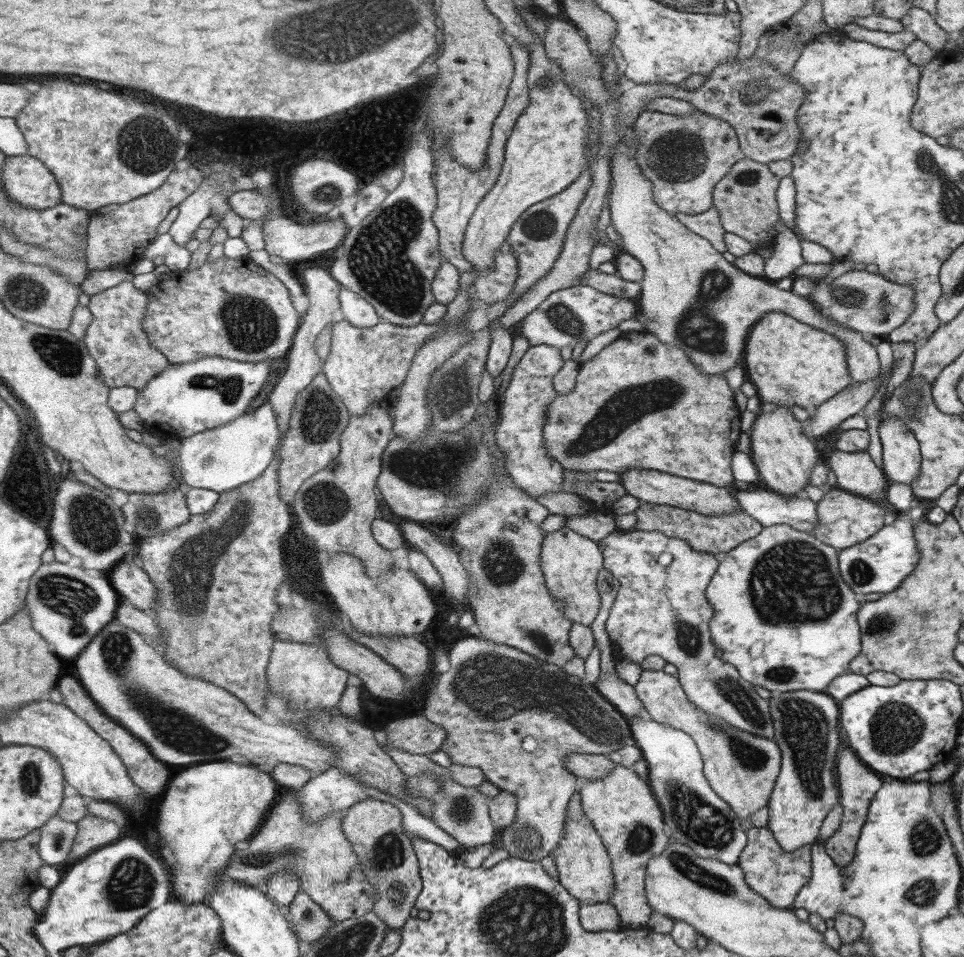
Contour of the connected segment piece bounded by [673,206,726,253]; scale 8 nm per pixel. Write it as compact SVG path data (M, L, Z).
M713 206L701 214L695 214L693 216L680 213L675 213L673 216L683 227L686 227L687 230L707 240L716 252L726 252L723 240L725 231L723 231L719 222L719 214Z

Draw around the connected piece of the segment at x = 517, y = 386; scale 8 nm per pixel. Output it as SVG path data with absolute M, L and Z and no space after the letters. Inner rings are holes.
M547 345L531 346L523 353L520 361L512 368L507 388L502 392L497 420L494 424L494 439L498 450L502 452L504 468L513 482L531 498L542 494L563 491L575 493L578 482L593 480L592 475L573 470L562 470L555 459L547 456L542 437L542 424L547 405L556 397L552 387L552 378L562 367L563 360L559 349Z

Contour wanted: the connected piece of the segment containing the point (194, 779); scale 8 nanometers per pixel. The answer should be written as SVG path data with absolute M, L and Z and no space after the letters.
M235 757L231 758L231 762L207 762L207 766L205 766L205 764L199 764L199 766L187 768L187 770L183 770L183 772L167 786L165 793L161 796L163 804L161 804L161 810L159 810L157 816L157 832L161 844L170 847L176 859L176 865L170 867L174 880L173 900L187 904L205 903L206 898L210 896L210 890L214 889L217 881L231 881L231 879L225 875L225 870L229 868L229 862L231 862L231 858L233 858L233 854L235 854L235 842L239 842L239 840L243 840L243 838L249 840L249 838L259 830L261 822L265 820L266 815L275 803L275 785L277 784L270 777L267 770L259 770L259 766L255 766L255 762L248 761L247 758Z

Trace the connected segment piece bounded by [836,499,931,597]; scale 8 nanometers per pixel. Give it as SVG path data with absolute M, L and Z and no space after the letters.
M923 499L923 502L922 500L919 500L917 506L911 508L909 513L905 514L903 512L899 512L899 514L896 515L895 520L891 524L881 526L880 529L875 531L875 534L872 534L869 538L867 538L867 540L864 540L863 542L858 542L857 544L854 544L849 548L838 550L838 555L836 557L838 560L839 574L841 575L843 582L849 587L849 590L852 590L854 593L857 594L858 597L860 597L862 595L869 594L869 593L885 594L894 591L895 588L899 586L899 583L914 569L914 566L917 564L919 558L919 551L918 551L918 547L915 546L913 528L914 528L914 522L923 520L924 518L923 512L925 512L925 508L927 508L927 504L931 504L931 502L925 502L925 499Z

